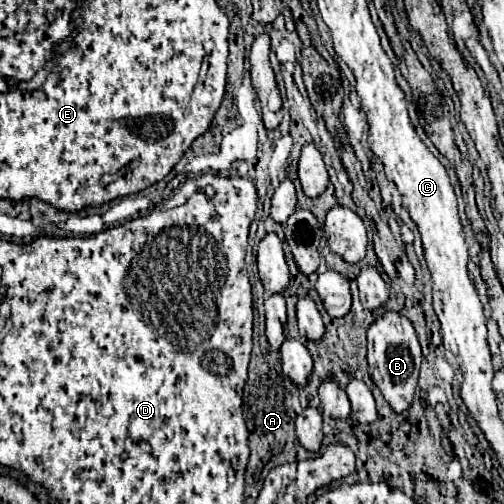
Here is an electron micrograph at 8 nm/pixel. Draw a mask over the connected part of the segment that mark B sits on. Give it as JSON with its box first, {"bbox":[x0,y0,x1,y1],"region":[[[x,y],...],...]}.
{"bbox":[368,311,422,413],"region":[[[386,311],[368,327],[370,377],[396,413],[406,411],[414,399],[420,363],[422,363],[422,349],[420,349],[414,325],[406,315],[400,315],[396,311]]]}

